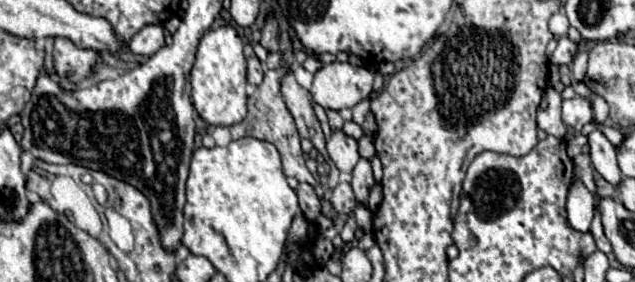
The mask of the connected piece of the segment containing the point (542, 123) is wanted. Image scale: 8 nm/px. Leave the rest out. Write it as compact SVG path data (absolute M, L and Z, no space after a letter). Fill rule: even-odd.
M547 89L536 115L537 126L549 135L565 139L567 127L561 119L561 95L555 89Z

